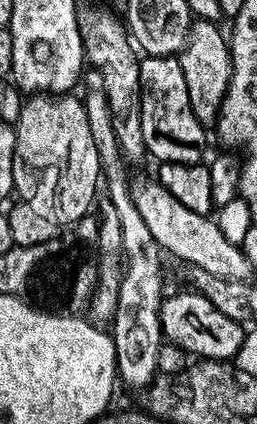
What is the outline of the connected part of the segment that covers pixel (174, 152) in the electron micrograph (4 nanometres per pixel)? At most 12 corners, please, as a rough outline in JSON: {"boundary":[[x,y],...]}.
{"boundary":[[176,57],[140,62],[142,139],[157,162],[198,165],[206,127]]}

